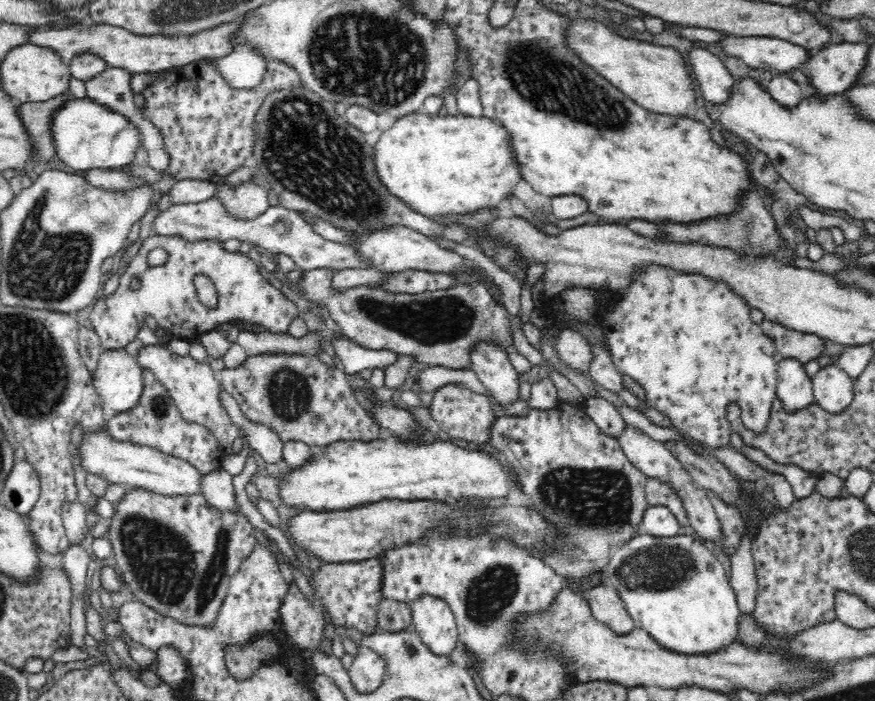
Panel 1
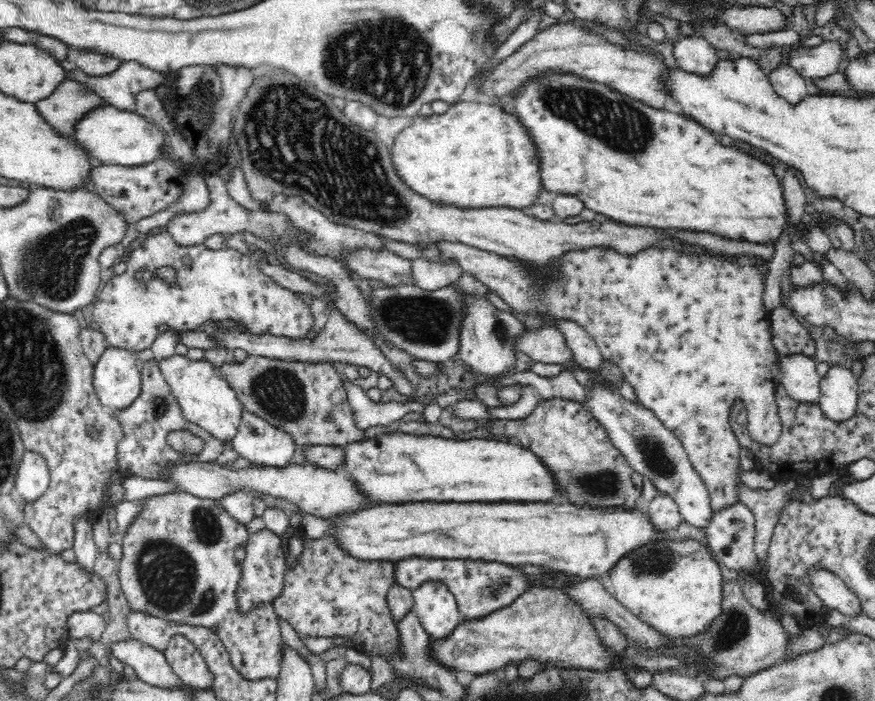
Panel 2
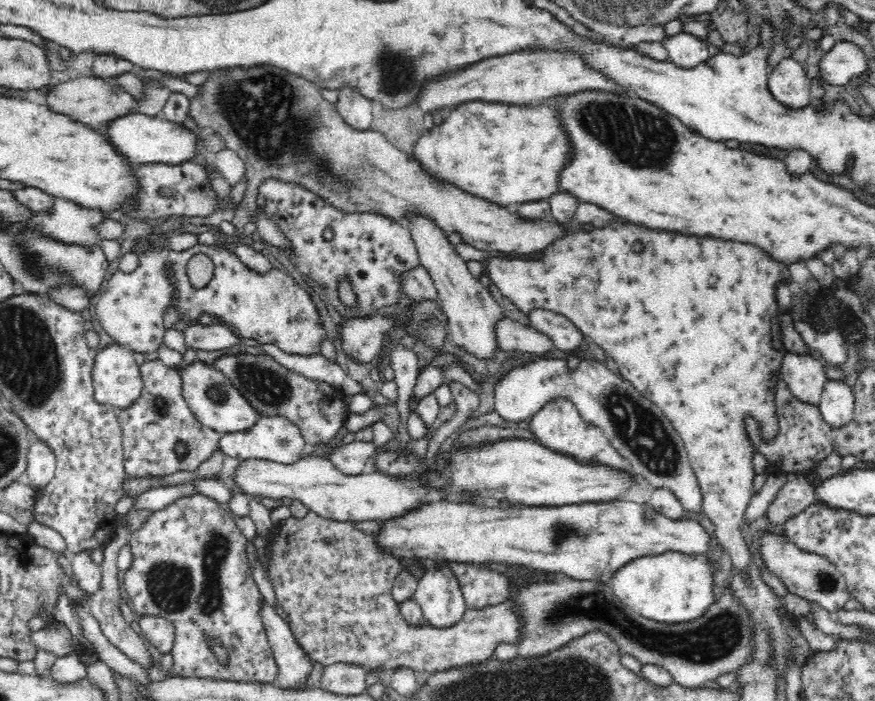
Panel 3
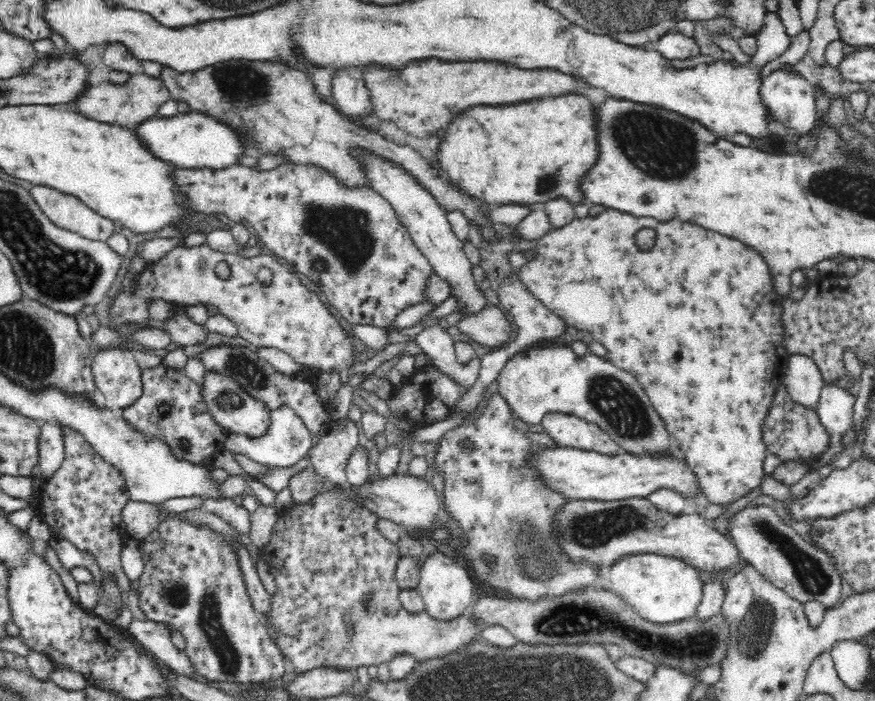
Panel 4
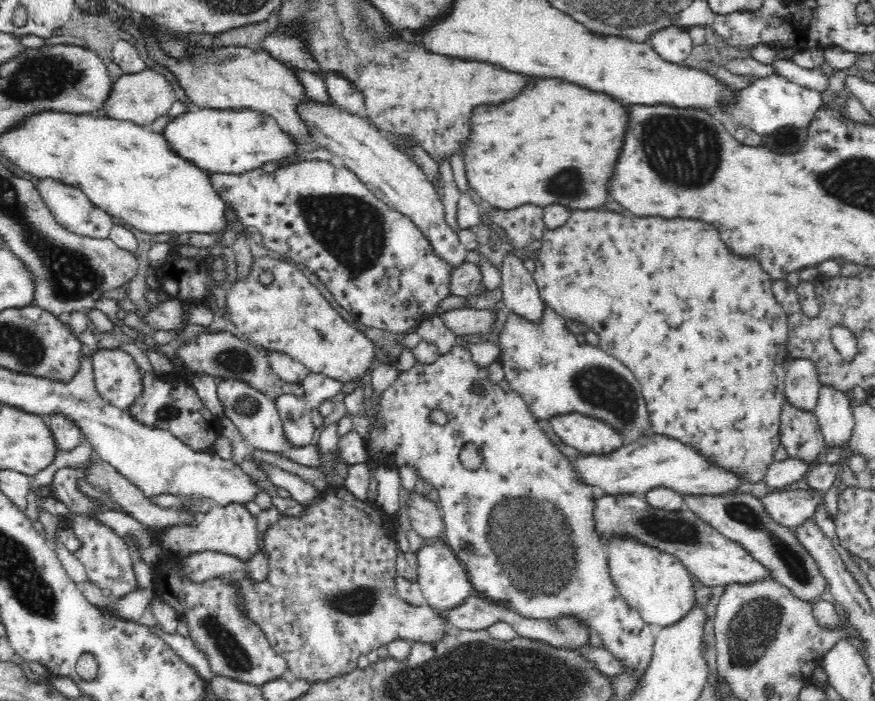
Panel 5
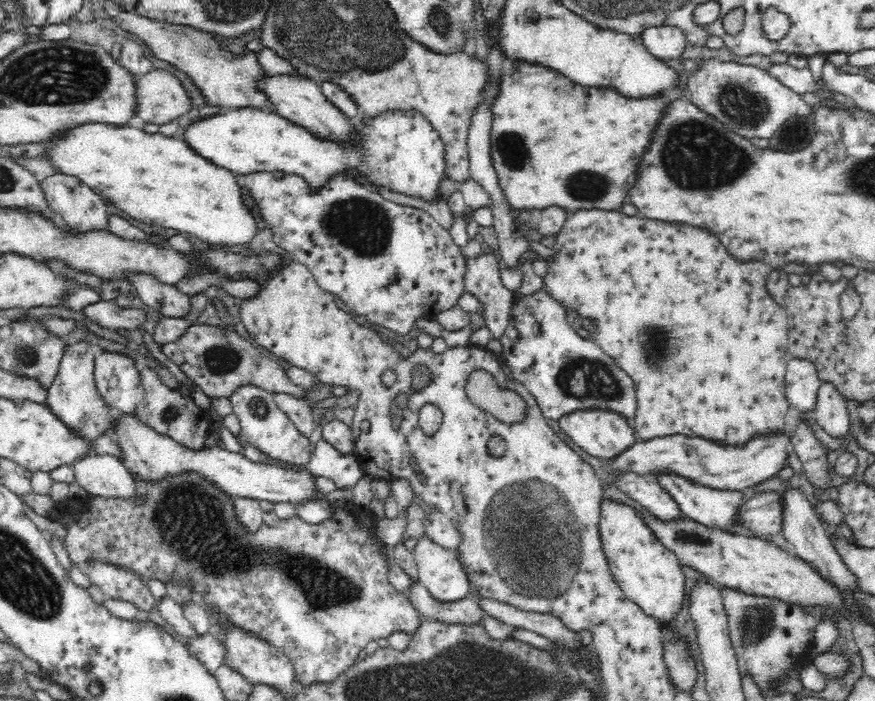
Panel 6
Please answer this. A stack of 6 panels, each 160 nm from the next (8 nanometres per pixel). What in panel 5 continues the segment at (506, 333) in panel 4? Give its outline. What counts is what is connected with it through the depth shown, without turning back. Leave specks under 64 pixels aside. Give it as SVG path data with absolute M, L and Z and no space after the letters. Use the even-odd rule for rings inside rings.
M452 309L437 314L446 328L456 336L465 334L490 334L496 323L496 313L484 309Z

